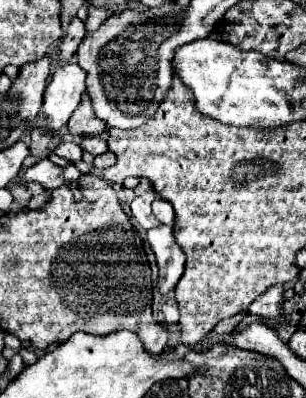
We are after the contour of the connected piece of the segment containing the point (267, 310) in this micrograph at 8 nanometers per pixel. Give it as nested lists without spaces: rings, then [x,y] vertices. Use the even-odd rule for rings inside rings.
[[[279,283],[277,287],[271,287],[269,291],[265,291],[265,295],[261,295],[261,299],[255,299],[249,305],[249,313],[261,315],[265,319],[277,319],[281,315],[281,303],[283,303],[283,285]]]

